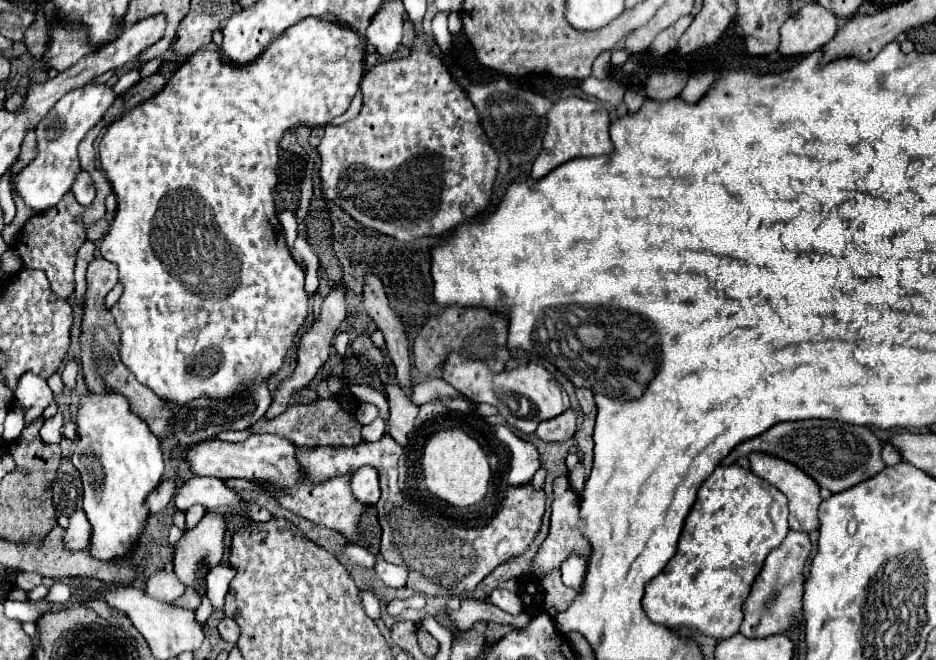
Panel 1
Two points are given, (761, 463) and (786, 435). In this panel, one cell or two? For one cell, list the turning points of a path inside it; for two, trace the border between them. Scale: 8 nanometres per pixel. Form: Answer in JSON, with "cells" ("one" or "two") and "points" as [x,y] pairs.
{"cells":"two","points":[[749,457],[753,452],[762,452],[763,454],[770,454],[775,458],[786,460],[805,472],[820,487]]}

